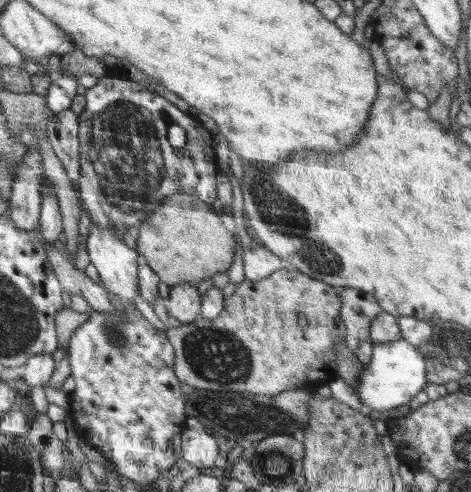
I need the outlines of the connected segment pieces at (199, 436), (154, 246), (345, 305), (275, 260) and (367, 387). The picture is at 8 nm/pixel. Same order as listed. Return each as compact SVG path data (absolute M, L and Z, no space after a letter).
M186 429L182 434L184 458L200 470L208 470L220 458L220 444L203 429Z
M180 192L166 198L164 205L139 230L139 254L148 259L147 263L171 288L184 282L198 286L232 268L236 252L233 230L226 225L225 217L216 214L211 204L194 194Z
M338 288L340 291L340 318L346 327L345 344L356 354L358 346L370 336L372 321L382 312L382 307L372 294L356 288Z
M249 233L240 238L243 256L244 278L259 281L272 272L284 267L284 261L270 252L259 240Z
M403 338L394 342L374 343L370 365L362 368L358 384L352 386L366 410L389 410L408 404L427 386L425 356Z

